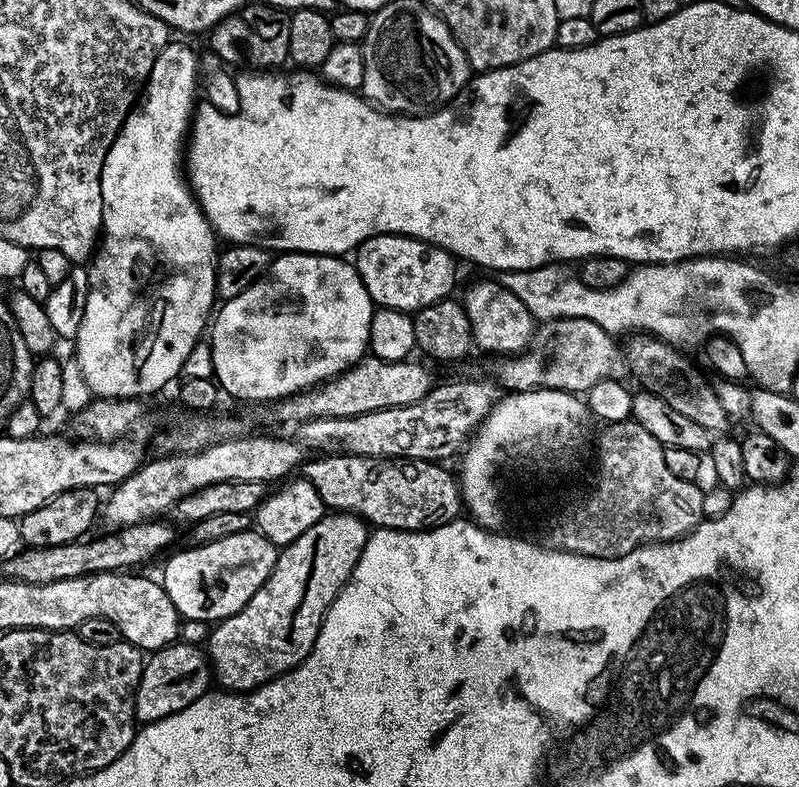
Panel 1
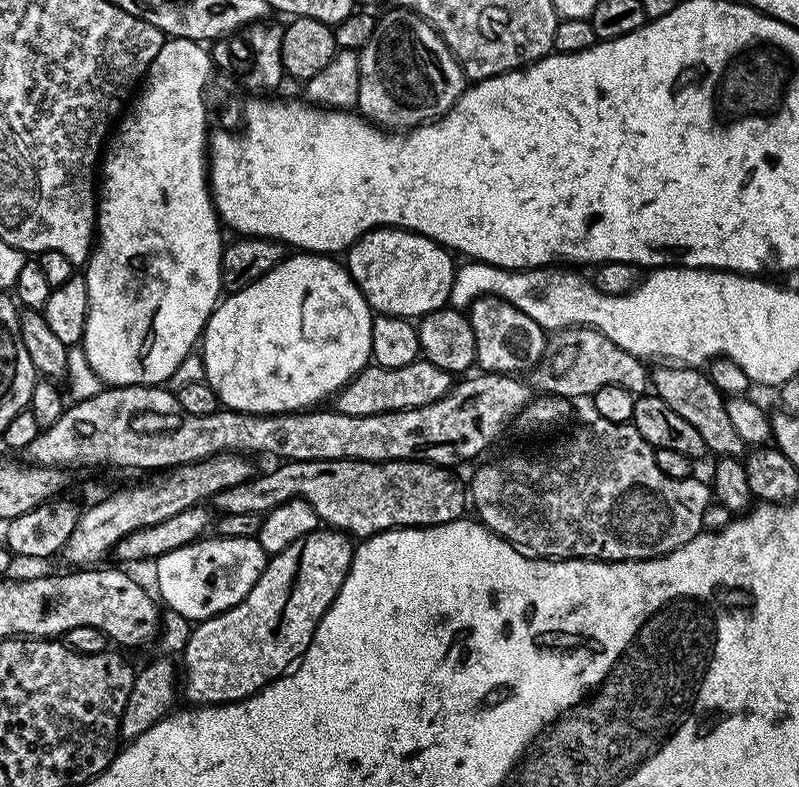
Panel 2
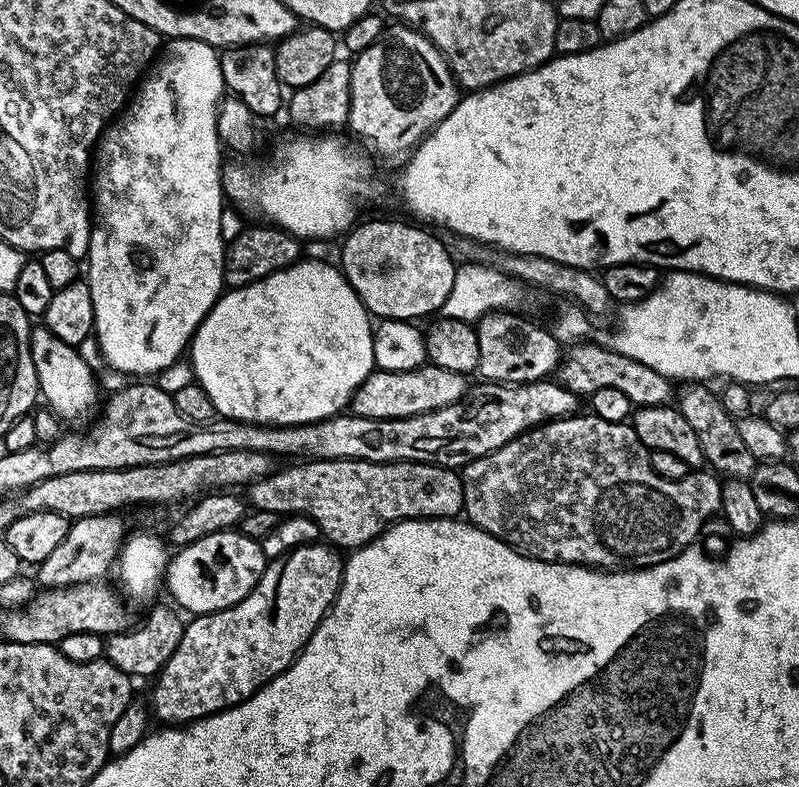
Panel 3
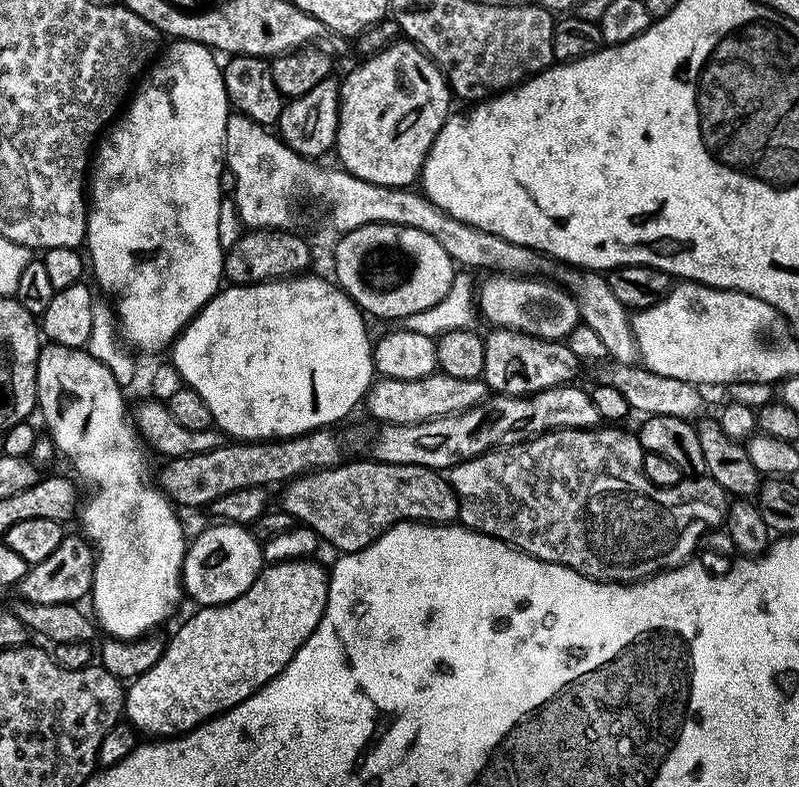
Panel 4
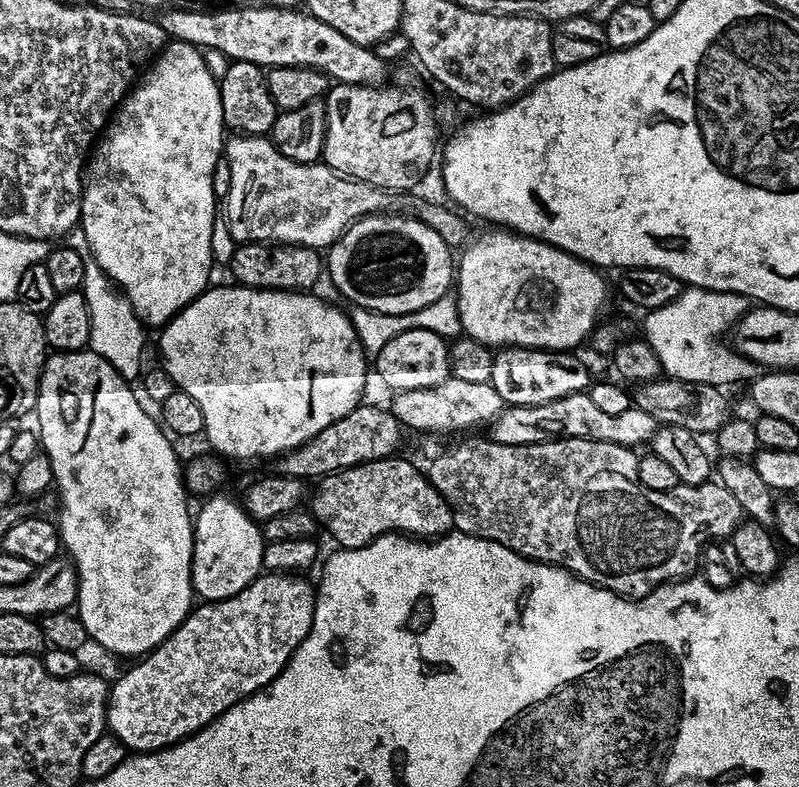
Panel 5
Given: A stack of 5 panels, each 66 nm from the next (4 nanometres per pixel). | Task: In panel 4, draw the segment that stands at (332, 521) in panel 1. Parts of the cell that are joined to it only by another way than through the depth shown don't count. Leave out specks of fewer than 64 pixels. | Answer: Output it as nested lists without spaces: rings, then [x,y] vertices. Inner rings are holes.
[[[309,558],[306,560],[287,560],[281,564],[268,564],[261,571],[260,575],[257,576],[255,582],[238,598],[234,598],[228,604],[210,604],[197,607],[195,609],[197,612],[172,637],[167,637],[164,652],[158,658],[158,662],[155,662],[150,670],[146,670],[144,674],[132,680],[127,685],[124,693],[124,708],[122,711],[127,723],[131,724],[137,733],[143,734],[145,732],[148,735],[145,737],[148,738],[171,738],[178,736],[186,732],[191,732],[193,728],[197,728],[198,725],[206,723],[213,716],[218,716],[220,713],[230,710],[234,706],[238,706],[246,698],[253,696],[263,684],[273,680],[292,661],[294,654],[306,642],[306,638],[310,638],[310,634],[314,634],[318,622],[324,617],[326,602],[328,601],[329,573],[322,565],[315,564],[316,562],[315,559]]]

